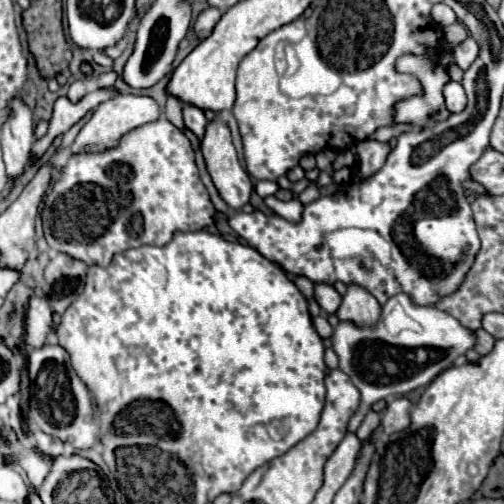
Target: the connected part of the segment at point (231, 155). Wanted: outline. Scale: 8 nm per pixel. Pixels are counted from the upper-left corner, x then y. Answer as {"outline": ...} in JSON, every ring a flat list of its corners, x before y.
{"outline":[[211,121,207,125,207,131,205,131,205,137,201,141,201,153,205,157,205,165,207,165,207,173,211,177,211,181,215,183,221,199,235,211,243,209,247,203,249,203,249,195,253,191,253,185,251,185,251,179,247,175,247,171,241,167,239,159,237,159,237,153,235,153,235,147,231,143,231,133,229,133,229,127,223,125,223,123,217,123,217,121]]}

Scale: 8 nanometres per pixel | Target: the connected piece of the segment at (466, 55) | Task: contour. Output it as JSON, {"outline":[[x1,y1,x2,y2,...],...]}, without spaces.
{"outline":[[467,37,463,43,457,45,457,49,453,53,455,53,457,65,465,71,475,61,475,57,479,53,479,45,477,45,477,41,473,37]]}

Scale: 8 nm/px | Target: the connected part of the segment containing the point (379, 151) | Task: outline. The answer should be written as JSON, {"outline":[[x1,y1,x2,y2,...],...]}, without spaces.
{"outline":[[361,141,357,143,357,155,359,155,359,175,371,175,371,171,379,171,383,167,387,155,389,155,389,143,381,141]]}

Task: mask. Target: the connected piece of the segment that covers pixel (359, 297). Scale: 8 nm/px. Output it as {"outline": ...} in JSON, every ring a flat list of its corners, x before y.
{"outline":[[349,285,347,293,343,297,343,303,335,315,341,321,355,323,357,327,375,329,381,319,381,307,371,293,363,291,363,287]]}

